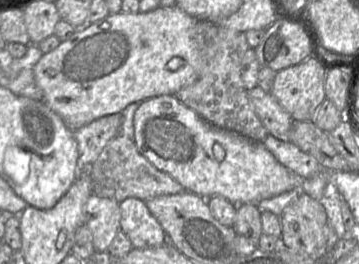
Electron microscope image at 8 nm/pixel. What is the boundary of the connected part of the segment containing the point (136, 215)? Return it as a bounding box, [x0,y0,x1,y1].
[120,198,165,248]

